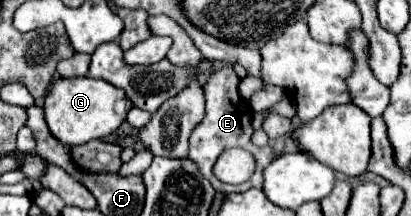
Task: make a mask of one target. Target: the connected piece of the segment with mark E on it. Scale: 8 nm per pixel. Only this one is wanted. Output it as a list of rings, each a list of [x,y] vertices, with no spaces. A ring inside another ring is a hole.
[[[230,65],[228,67],[220,67],[220,69],[210,73],[208,81],[204,83],[204,93],[208,95],[208,113],[206,113],[206,119],[194,129],[194,133],[190,137],[190,159],[198,165],[198,171],[202,171],[202,177],[206,177],[214,185],[214,189],[220,191],[220,193],[246,191],[250,187],[262,187],[262,169],[274,159],[270,147],[254,147],[250,143],[250,135],[252,135],[252,111],[248,107],[248,103],[240,97],[238,83],[240,83],[240,77],[234,73],[234,69]],[[230,147],[242,147],[248,153],[252,153],[252,157],[256,159],[256,171],[254,171],[254,175],[246,183],[226,185],[226,183],[218,181],[212,175],[212,165],[216,163],[218,155],[224,149],[230,149]]]

